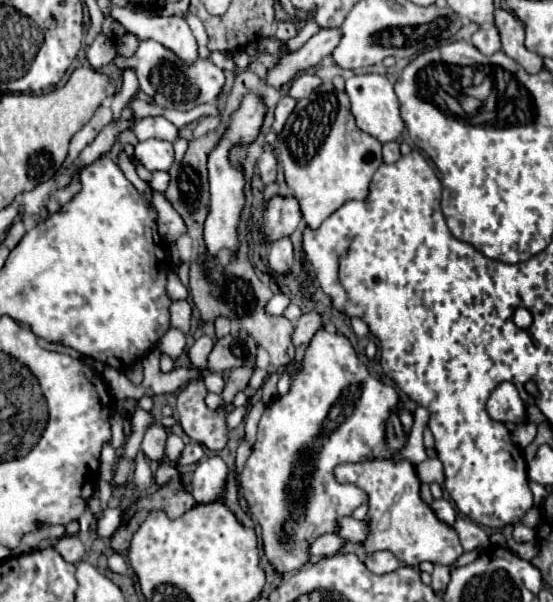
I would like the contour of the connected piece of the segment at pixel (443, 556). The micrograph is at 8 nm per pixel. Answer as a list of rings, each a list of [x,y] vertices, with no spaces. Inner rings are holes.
[[[370,459],[358,465],[340,465],[336,467],[336,479],[352,481],[368,493],[370,511],[366,519],[370,535],[364,541],[368,553],[386,549],[392,551],[398,561],[412,567],[420,565],[422,561],[452,565],[464,553],[458,533],[450,525],[440,521],[434,511],[420,499],[420,479],[416,475],[416,467],[410,461],[392,463]]]

